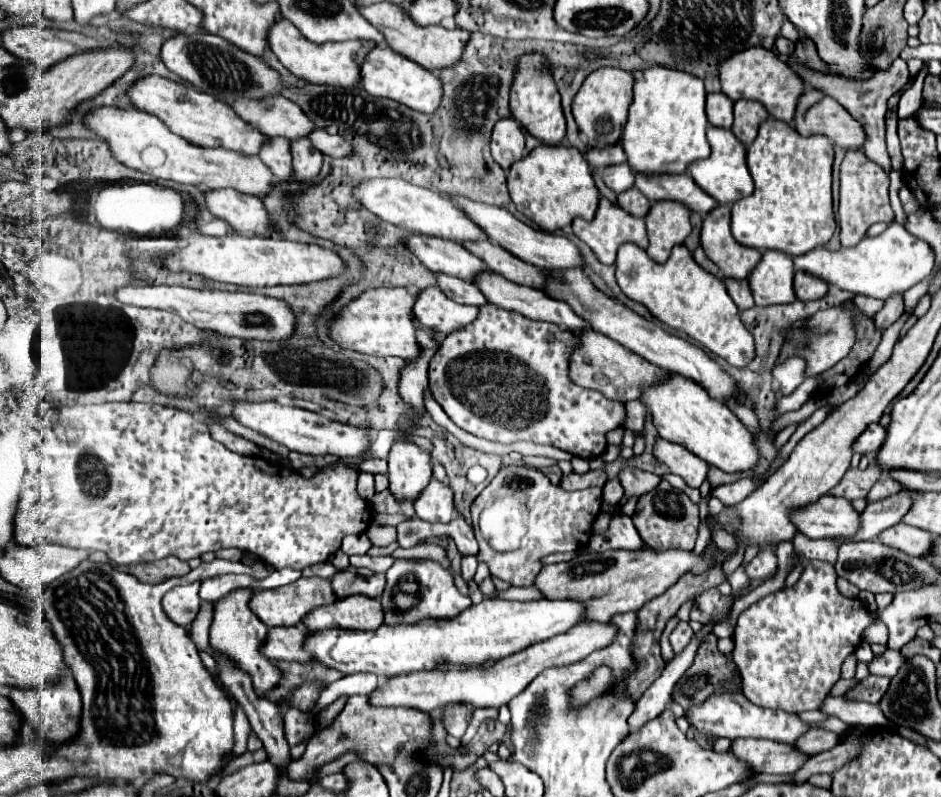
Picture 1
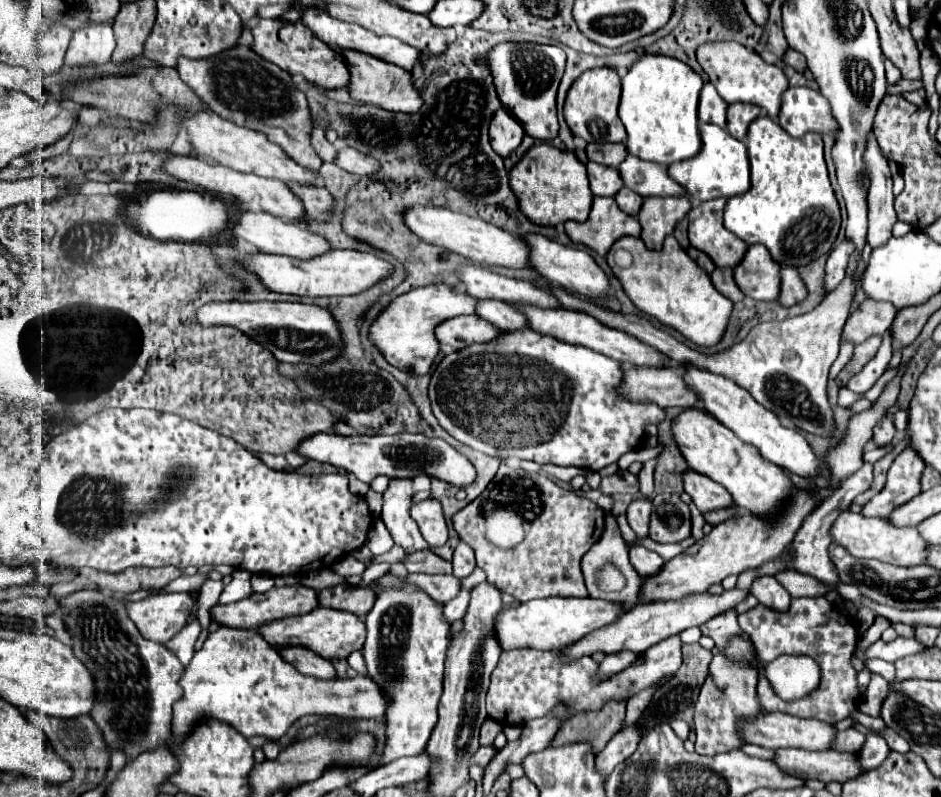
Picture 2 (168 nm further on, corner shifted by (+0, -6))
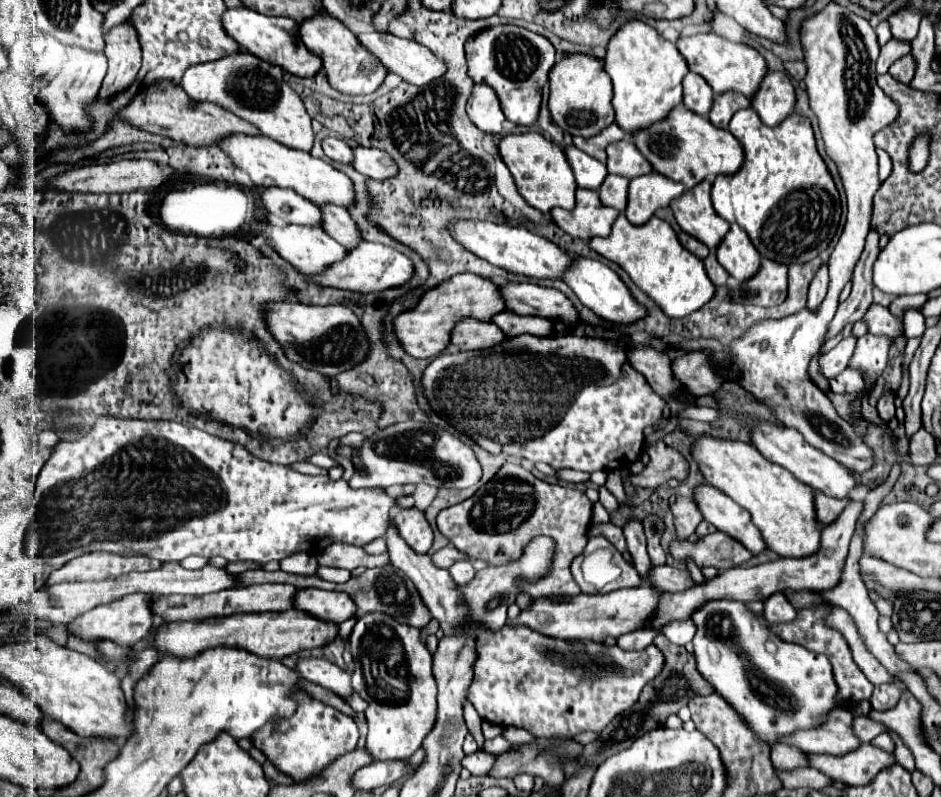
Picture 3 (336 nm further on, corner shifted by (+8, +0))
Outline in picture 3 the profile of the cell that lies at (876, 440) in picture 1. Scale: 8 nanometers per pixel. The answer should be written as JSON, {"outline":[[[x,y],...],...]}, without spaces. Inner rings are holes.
{"outline":[[[885,393],[885,395],[879,399],[877,411],[879,411],[881,421],[885,421],[885,423],[889,423],[889,421],[895,417],[895,405],[893,405],[893,395],[891,395],[891,393]]]}

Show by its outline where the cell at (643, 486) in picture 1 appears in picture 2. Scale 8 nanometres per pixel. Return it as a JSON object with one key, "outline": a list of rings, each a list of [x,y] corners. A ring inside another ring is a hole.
{"outline":[[[637,499],[627,509],[627,521],[639,539],[649,537],[649,515],[651,515],[649,499]]]}

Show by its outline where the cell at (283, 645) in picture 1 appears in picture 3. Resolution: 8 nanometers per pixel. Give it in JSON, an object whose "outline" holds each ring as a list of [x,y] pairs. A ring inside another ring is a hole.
{"outline":[[[299,657],[297,673],[301,673],[301,677],[305,677],[307,681],[313,681],[313,683],[337,693],[339,697],[345,697],[353,691],[351,677],[341,667],[337,667],[335,663],[331,663],[327,659]]]}

